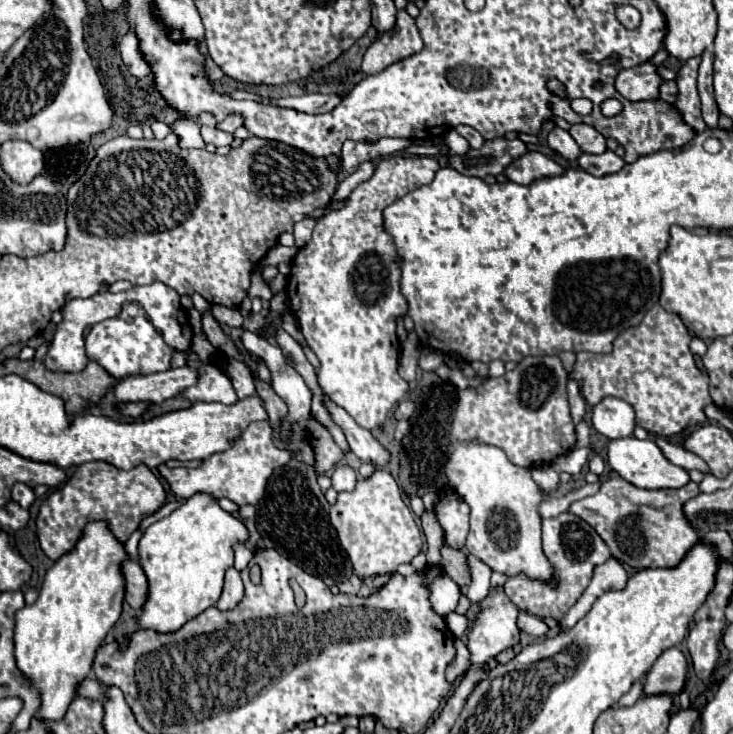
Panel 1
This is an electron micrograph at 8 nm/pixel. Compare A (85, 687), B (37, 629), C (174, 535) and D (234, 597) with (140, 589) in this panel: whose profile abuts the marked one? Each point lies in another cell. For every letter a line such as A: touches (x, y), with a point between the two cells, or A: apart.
A: apart
B: touches (124, 577)
C: touches (148, 584)
D: apart

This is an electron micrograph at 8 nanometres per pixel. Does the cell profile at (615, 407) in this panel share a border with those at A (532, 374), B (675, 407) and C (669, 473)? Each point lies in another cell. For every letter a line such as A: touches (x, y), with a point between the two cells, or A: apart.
A: apart
B: touches (622, 400)
C: touches (621, 438)

